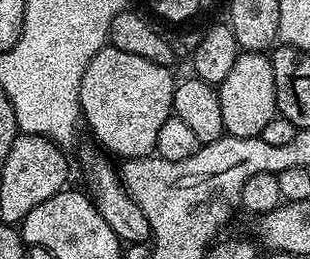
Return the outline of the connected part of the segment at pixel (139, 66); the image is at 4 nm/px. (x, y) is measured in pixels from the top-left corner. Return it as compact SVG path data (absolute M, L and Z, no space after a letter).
M112 46L100 48L91 58L81 79L81 115L84 123L89 123L94 138L98 140L94 141L106 153L114 157L121 156L125 160L138 160L154 151L159 129L163 127L163 122L167 122L173 110L175 79L173 80L169 71L164 64L147 62L147 58L139 58L139 54L127 54Z

